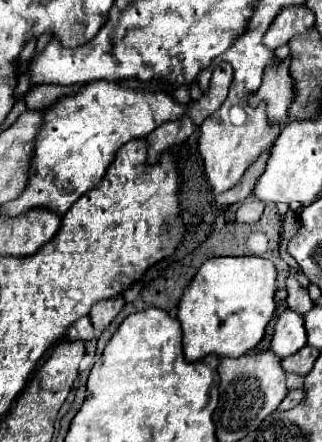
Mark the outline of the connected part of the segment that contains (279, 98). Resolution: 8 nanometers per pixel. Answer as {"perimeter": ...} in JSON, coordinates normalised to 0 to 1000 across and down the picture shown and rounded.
{"perimeter":[[[894,131],[882,145],[863,154],[839,154],[826,163],[826,181],[804,204],[776,210],[767,229],[780,240],[795,240],[798,231],[832,231],[832,262],[839,271],[870,271],[888,276],[888,253],[907,226],[907,181],[894,167]]]}

